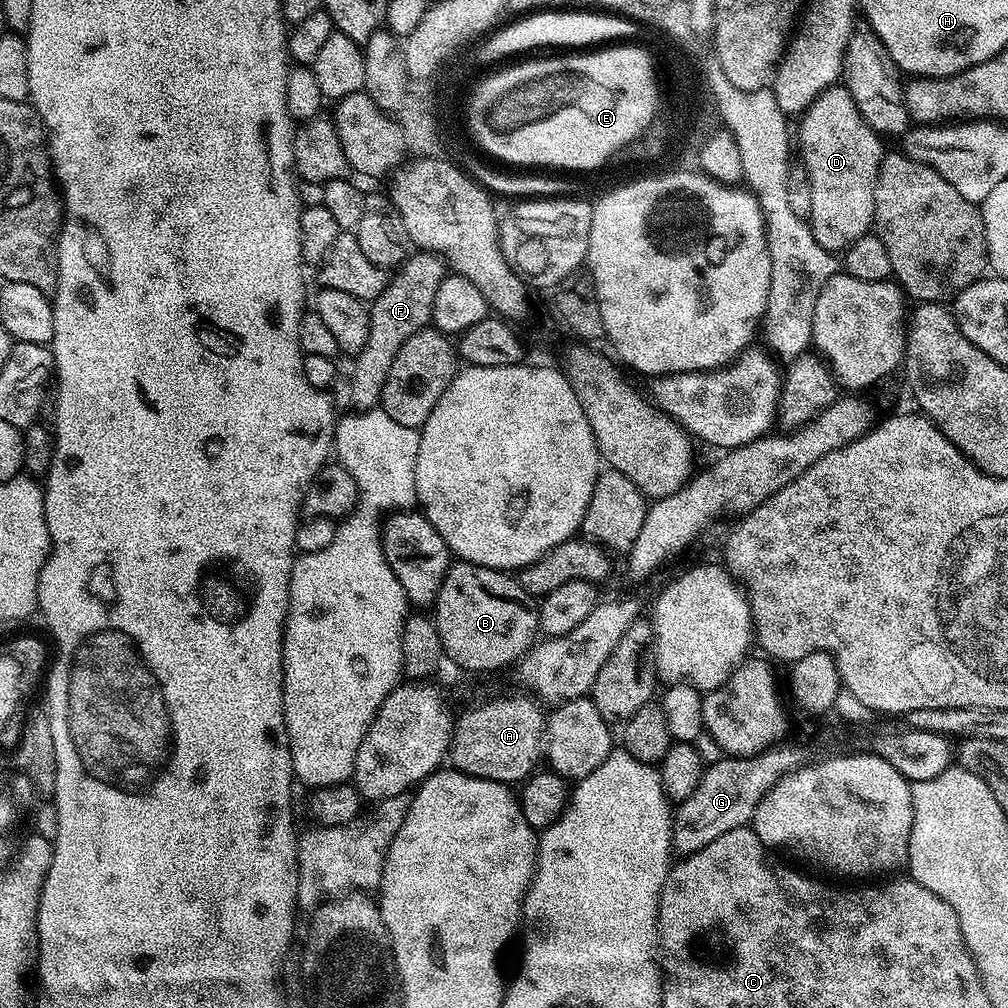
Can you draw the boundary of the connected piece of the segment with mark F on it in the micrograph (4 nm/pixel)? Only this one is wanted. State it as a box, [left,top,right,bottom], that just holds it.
[352,250,446,409]

